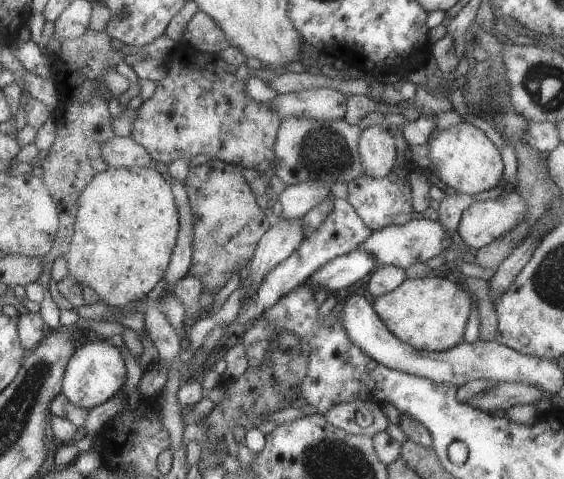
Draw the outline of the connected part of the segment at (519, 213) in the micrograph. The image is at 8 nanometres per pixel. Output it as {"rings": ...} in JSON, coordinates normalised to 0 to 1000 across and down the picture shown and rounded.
{"rings":[[[917,397],[874,418],[839,422],[821,443],[812,486],[824,511],[853,516],[895,493],[931,455],[934,426]]]}

